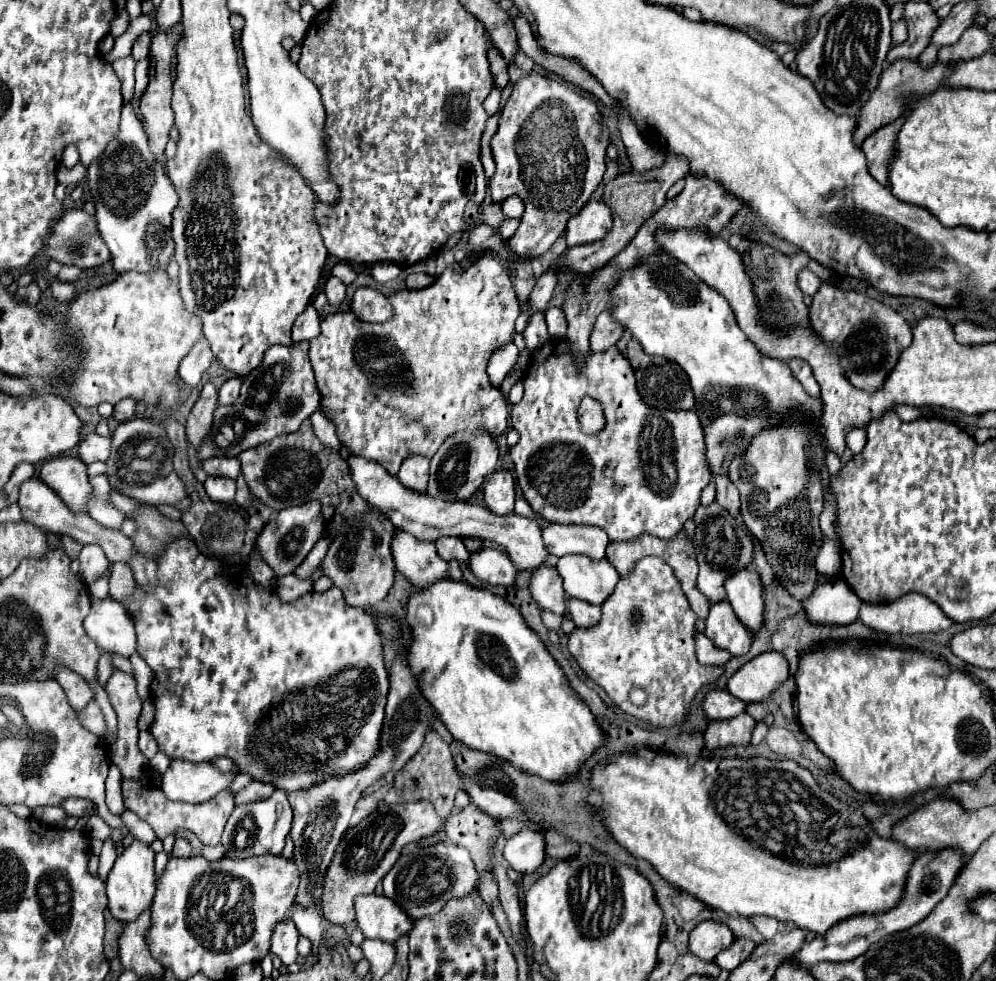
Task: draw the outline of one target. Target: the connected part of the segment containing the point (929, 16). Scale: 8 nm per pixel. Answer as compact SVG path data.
M905 1L903 19L909 27L909 39L901 45L895 45L887 59L889 63L897 59L917 59L919 53L929 45L929 39L933 31L939 25L939 17L935 15L935 9L925 1Z

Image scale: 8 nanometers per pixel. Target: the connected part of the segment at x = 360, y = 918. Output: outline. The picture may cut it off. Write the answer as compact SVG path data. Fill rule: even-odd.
M359 895L355 899L355 913L357 927L367 939L395 941L401 935L407 935L413 927L401 907L397 907L397 903L385 895Z

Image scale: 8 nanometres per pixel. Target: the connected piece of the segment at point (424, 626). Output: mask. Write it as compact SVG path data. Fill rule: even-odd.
M441 579L425 589L413 587L405 619L411 627L407 653L409 665L421 679L423 695L457 741L477 751L507 759L525 773L553 783L563 783L577 775L579 767L605 745L607 735L591 709L569 685L565 673L545 649L537 633L503 597L485 589L475 589L467 583Z

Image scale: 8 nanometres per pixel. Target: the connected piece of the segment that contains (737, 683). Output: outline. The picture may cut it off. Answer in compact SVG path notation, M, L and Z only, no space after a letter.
M765 651L747 661L731 679L729 691L747 703L763 701L789 677L787 659L777 651Z

